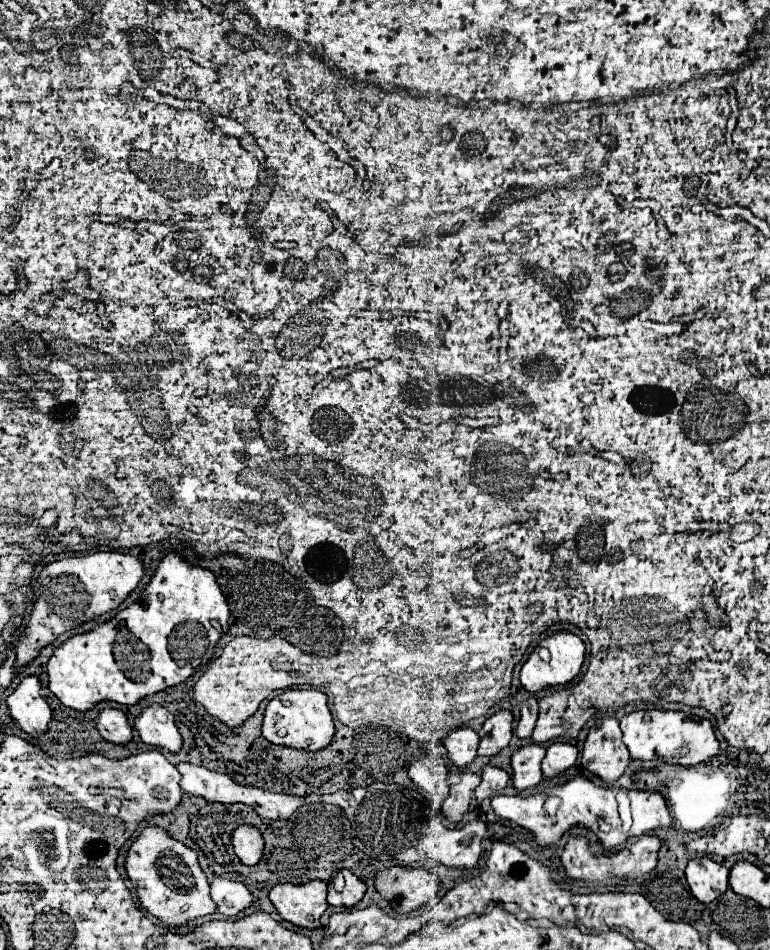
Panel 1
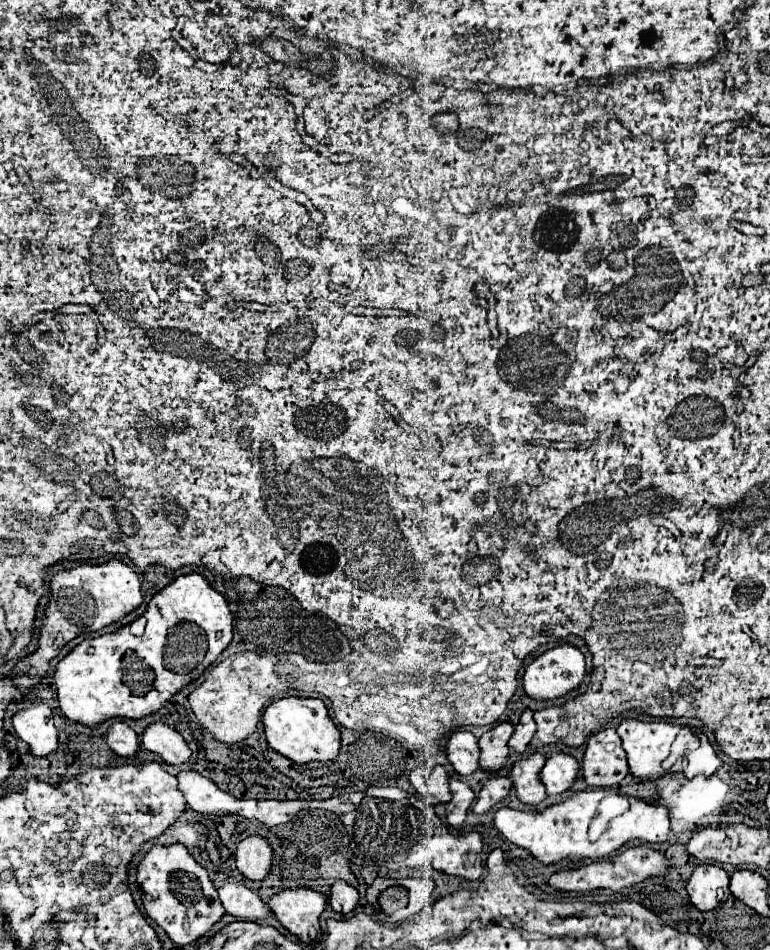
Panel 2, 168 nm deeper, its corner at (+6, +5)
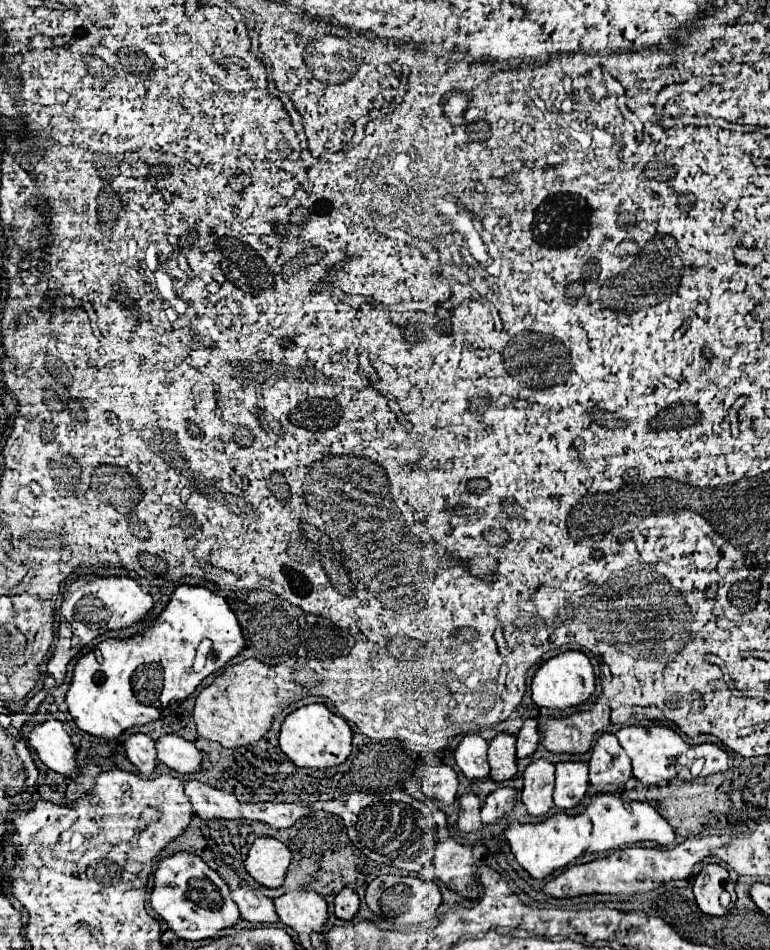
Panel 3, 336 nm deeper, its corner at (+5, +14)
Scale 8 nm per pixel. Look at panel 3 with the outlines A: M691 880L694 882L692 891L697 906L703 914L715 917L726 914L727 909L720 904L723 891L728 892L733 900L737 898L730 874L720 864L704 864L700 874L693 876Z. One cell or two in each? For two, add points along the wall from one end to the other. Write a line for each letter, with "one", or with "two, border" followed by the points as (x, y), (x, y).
A: one

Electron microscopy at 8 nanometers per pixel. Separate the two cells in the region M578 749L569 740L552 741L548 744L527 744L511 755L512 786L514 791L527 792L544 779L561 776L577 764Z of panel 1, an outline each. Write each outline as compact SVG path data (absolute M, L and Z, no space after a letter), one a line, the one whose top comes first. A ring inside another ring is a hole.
M569 740L552 741L546 744L546 754L541 761L541 771L544 779L561 776L577 764L578 749Z
M527 744L519 747L511 755L512 786L514 791L527 792L528 789L544 781L541 761L546 754L546 744Z

